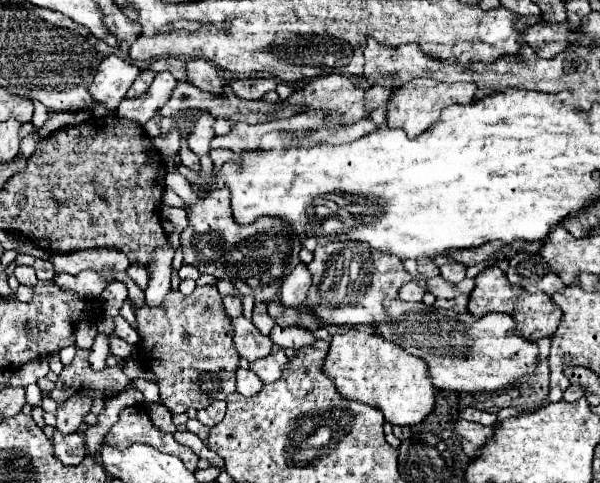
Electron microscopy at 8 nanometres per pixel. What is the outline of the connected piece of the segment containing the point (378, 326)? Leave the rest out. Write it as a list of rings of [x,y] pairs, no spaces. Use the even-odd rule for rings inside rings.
[[[385,299],[385,323],[373,323],[375,335],[397,343],[407,353],[421,357],[437,389],[447,391],[497,391],[529,377],[537,365],[537,345],[515,333],[515,321],[503,313],[475,317],[471,313],[455,313],[447,309],[427,307],[425,303],[403,303]]]

